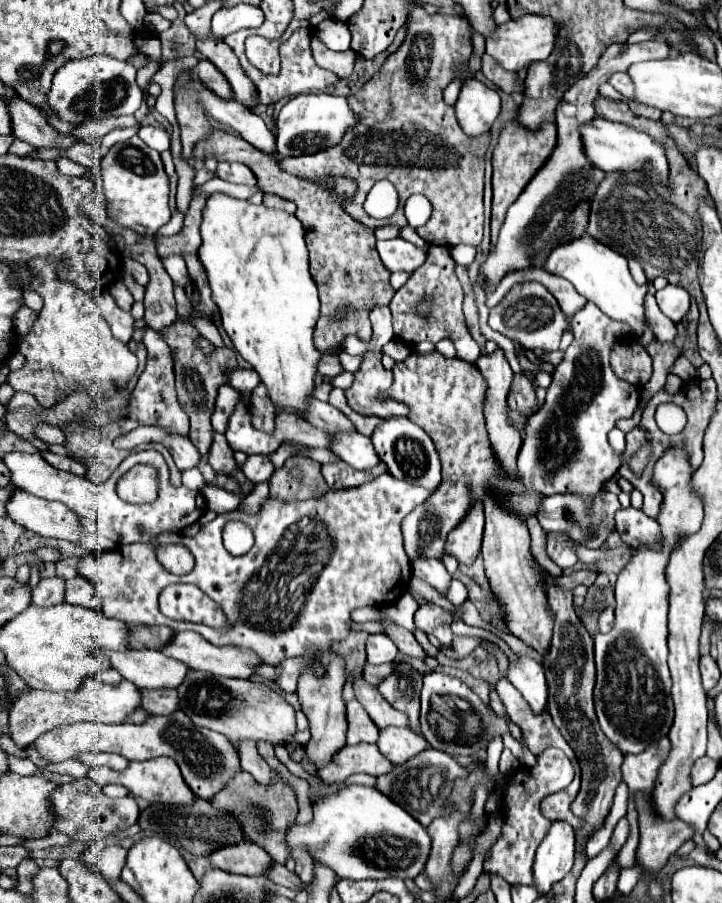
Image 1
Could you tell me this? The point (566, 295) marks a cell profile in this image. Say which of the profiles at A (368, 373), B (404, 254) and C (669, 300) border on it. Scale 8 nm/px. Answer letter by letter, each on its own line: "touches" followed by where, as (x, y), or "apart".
A: apart
B: apart
C: apart

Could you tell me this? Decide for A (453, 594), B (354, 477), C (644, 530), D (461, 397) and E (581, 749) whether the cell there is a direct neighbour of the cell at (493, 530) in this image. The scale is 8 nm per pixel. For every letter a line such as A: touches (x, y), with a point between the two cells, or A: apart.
A: apart
B: apart
C: apart
D: touches (504, 508)
E: touches (552, 618)

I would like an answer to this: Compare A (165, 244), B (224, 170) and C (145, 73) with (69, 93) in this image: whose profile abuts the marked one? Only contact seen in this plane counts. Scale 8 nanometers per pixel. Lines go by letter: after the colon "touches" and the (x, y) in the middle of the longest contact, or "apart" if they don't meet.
A: apart
B: apart
C: touches (136, 82)

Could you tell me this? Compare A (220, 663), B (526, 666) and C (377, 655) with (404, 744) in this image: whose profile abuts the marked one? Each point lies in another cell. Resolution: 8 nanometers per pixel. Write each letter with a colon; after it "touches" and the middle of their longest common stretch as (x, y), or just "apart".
A: apart
B: apart
C: apart

